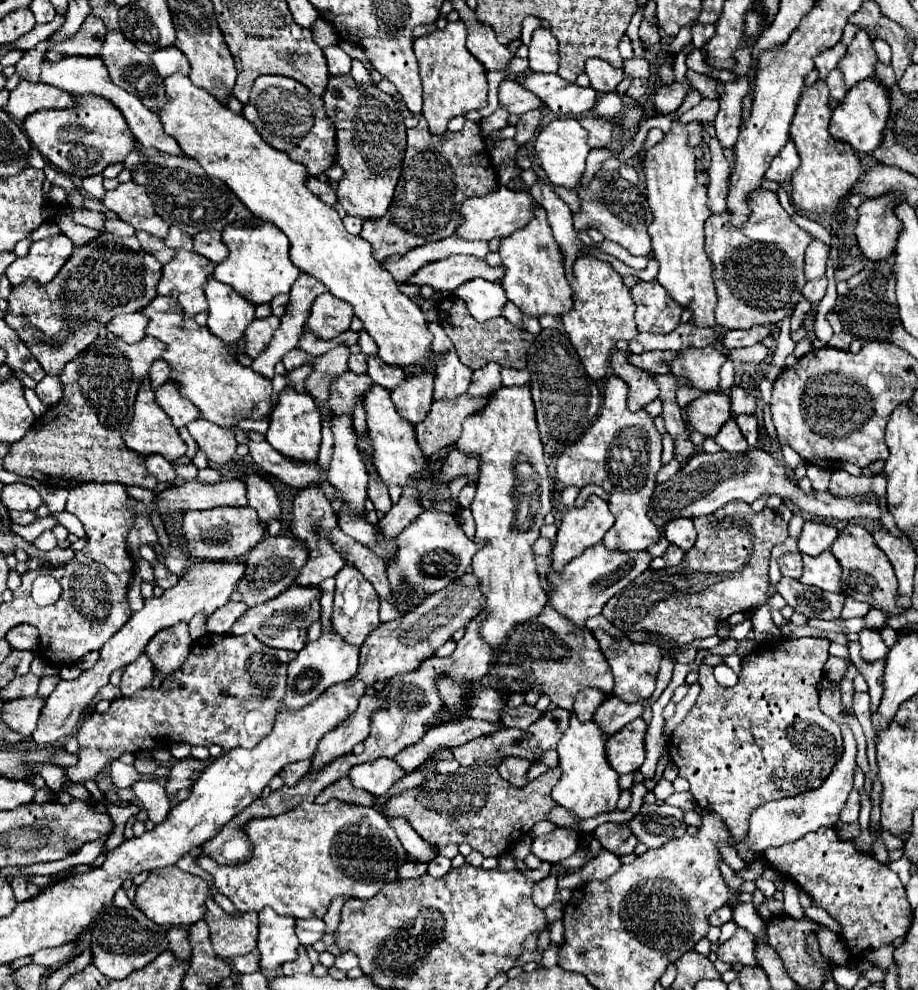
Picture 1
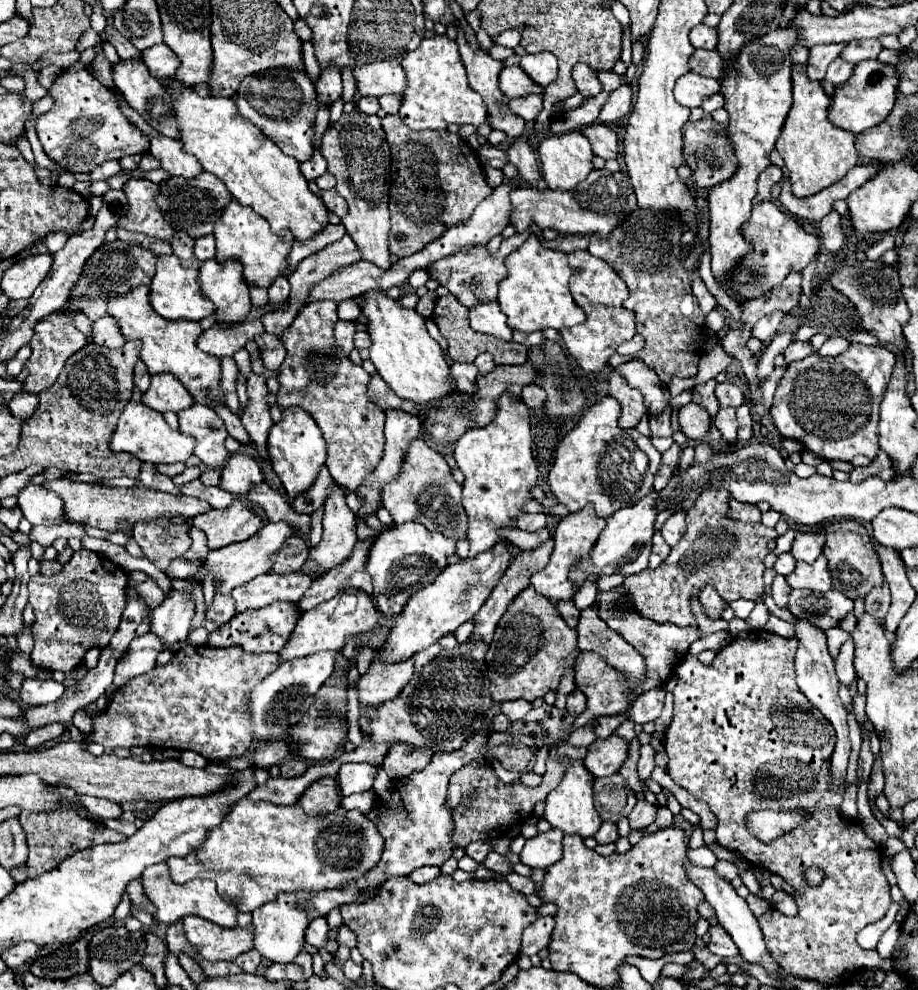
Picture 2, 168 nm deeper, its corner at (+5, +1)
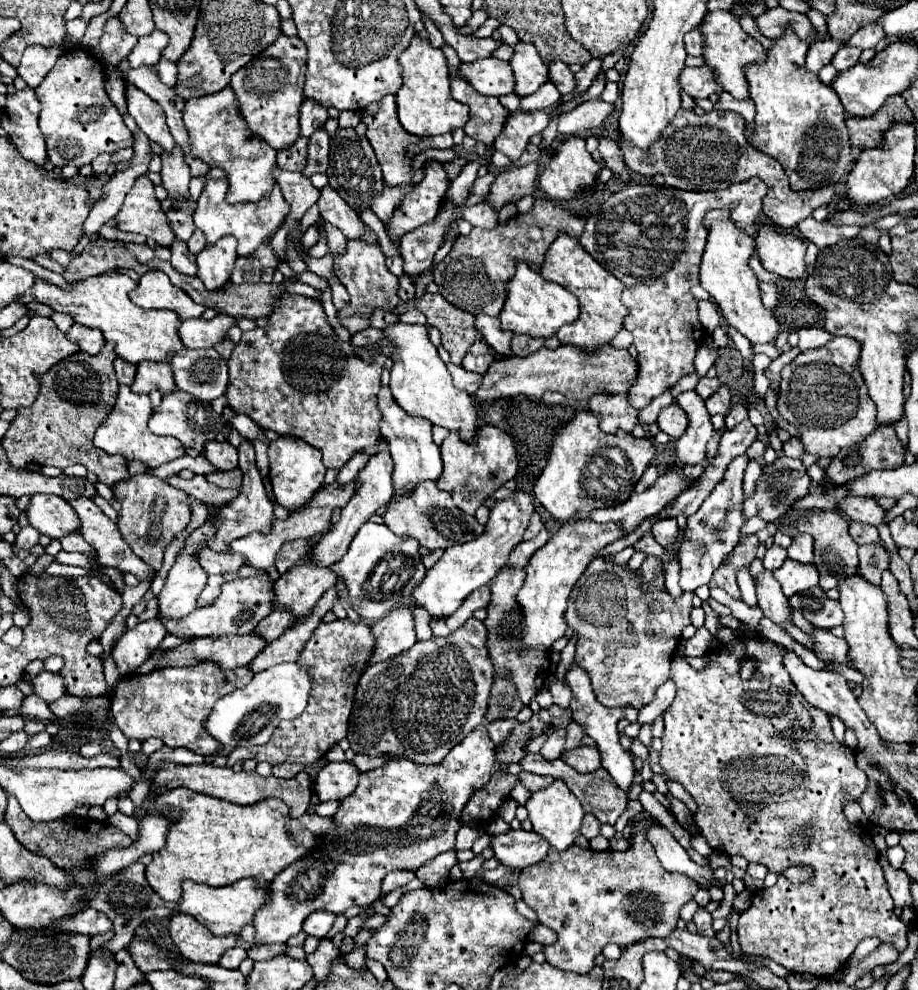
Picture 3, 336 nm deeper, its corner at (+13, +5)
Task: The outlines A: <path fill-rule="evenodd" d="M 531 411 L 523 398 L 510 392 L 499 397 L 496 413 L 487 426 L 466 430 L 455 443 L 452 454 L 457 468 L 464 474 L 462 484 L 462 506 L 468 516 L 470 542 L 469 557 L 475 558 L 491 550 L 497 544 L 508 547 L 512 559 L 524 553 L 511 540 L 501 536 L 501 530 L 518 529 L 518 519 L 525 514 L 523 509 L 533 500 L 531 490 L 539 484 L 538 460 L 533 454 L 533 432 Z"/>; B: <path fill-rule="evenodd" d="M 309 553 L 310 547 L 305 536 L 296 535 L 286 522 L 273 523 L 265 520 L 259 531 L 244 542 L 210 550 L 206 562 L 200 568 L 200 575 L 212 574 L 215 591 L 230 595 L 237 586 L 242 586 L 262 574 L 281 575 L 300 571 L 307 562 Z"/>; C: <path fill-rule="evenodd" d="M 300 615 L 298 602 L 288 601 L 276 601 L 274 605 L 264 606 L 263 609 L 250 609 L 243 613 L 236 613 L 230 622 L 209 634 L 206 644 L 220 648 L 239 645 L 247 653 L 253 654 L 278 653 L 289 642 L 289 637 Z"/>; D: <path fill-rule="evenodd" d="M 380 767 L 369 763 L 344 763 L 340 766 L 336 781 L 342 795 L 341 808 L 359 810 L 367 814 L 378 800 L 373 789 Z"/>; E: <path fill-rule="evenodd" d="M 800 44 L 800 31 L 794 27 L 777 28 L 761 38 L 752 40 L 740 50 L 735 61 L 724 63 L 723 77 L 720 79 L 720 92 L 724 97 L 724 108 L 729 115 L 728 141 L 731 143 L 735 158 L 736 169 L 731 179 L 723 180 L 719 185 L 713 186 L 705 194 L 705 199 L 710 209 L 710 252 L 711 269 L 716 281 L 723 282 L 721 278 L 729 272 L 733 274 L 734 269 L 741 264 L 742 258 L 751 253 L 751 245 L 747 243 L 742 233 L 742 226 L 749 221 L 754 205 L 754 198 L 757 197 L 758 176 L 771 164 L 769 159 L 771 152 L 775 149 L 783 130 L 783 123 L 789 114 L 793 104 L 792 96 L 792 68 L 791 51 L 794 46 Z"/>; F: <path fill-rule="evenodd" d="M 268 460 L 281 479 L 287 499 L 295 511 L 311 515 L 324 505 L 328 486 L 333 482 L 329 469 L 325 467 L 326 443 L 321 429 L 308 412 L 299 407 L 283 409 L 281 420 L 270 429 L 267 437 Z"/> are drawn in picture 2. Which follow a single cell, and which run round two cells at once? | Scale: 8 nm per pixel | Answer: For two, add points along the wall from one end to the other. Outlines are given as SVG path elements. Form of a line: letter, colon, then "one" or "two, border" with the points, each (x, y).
A: one
B: two, border (294, 534), (288, 536), (279, 546), (278, 550), (269, 558), (270, 572)
C: one
D: two, border (372, 789), (357, 792), (342, 797)
E: one
F: two, border (324, 466), (318, 471), (310, 486), (291, 500)

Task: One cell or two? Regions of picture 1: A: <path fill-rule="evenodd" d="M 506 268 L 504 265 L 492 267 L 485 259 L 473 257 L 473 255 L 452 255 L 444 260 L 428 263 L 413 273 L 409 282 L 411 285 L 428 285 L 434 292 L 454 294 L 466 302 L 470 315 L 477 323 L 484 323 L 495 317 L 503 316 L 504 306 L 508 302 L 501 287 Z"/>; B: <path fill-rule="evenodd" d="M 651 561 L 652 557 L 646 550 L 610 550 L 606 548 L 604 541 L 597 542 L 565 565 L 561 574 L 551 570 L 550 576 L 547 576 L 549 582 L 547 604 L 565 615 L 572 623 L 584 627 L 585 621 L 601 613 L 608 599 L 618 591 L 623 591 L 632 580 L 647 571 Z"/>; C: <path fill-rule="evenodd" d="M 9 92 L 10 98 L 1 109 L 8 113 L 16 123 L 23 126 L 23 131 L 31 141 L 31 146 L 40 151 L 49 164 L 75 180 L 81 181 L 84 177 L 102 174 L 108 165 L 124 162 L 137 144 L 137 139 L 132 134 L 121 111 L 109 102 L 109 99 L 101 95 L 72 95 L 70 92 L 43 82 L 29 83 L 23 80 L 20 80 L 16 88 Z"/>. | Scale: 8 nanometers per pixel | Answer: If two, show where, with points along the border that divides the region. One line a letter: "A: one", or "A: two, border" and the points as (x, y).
A: two, border (500, 282), (489, 281), (481, 277), (472, 278), (463, 282), (452, 293)
B: one
C: two, border (72, 95), (74, 101), (72, 107), (39, 110), (32, 113), (22, 124)

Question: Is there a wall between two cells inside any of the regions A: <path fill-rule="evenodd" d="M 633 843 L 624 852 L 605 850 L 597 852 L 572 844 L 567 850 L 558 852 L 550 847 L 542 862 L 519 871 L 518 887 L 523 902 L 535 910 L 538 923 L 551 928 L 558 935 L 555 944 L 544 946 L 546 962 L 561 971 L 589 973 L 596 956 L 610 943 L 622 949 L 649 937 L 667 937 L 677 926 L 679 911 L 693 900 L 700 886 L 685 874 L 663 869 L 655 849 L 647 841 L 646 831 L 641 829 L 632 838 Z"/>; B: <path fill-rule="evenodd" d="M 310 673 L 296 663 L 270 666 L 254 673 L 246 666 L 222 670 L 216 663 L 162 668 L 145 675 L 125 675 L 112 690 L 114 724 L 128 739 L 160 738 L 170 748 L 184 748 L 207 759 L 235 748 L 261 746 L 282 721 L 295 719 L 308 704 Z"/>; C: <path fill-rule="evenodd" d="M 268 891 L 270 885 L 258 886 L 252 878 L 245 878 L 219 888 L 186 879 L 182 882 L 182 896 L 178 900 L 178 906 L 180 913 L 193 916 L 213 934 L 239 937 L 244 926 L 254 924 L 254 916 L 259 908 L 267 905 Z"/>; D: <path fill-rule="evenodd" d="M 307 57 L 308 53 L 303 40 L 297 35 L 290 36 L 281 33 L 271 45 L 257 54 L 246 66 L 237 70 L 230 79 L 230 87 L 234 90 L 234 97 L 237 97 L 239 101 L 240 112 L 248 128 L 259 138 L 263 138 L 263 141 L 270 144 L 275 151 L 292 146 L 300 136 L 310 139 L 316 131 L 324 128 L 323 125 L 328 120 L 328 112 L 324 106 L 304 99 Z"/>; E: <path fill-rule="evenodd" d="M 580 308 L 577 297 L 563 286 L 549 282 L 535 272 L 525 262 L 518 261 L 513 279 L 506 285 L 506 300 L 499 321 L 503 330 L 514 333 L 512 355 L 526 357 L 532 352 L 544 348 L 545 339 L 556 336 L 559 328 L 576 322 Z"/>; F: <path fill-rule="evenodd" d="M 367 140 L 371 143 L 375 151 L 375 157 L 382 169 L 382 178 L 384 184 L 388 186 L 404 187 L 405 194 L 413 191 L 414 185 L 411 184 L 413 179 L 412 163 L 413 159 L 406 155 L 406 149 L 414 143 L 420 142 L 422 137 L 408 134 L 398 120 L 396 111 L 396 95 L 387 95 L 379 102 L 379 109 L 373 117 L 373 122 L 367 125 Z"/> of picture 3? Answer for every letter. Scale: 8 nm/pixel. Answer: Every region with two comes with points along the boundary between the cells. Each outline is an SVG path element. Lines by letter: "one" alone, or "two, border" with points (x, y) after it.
A: one
B: two, border (254, 673), (244, 686), (220, 696), (202, 724), (219, 744), (221, 751)
C: one
D: two, border (304, 99), (298, 107), (300, 135)
E: two, border (514, 335), (523, 334), (544, 339)
F: one

